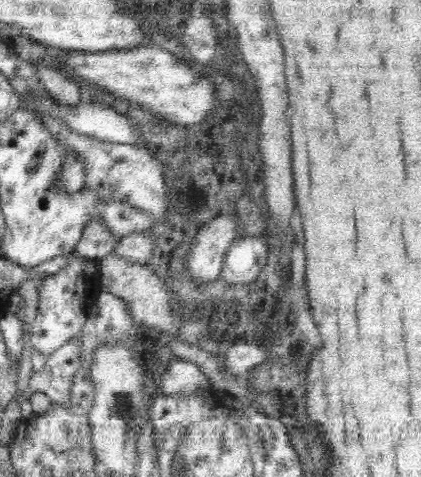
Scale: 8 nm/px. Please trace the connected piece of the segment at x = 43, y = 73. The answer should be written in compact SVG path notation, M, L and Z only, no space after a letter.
M40 63L35 68L42 89L56 104L78 106L81 103L80 87L74 78L62 75L62 71L48 64Z

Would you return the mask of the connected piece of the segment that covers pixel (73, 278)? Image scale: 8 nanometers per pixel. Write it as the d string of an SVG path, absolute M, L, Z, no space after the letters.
M72 255L69 263L58 273L47 275L39 281L38 307L30 333L30 344L34 352L48 356L58 347L64 346L76 334L80 334L94 301L102 291L98 262L94 259Z

